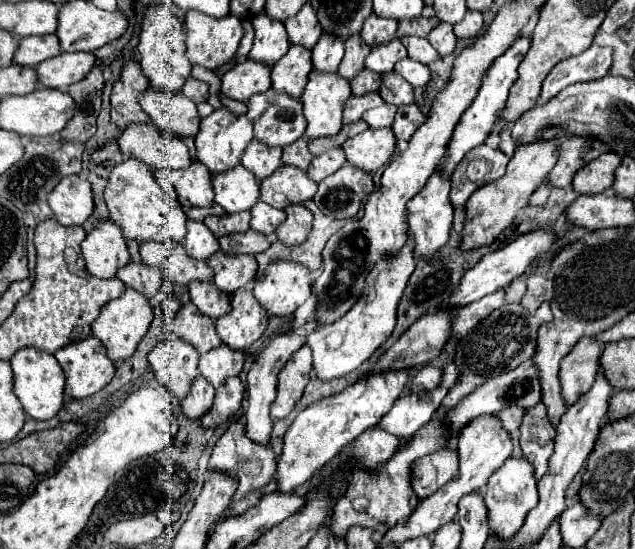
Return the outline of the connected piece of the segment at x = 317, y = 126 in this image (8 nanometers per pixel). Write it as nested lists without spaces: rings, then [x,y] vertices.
[[[310,72],[310,80],[302,92],[308,140],[340,132],[342,106],[350,94],[350,82],[340,78],[338,72]]]

